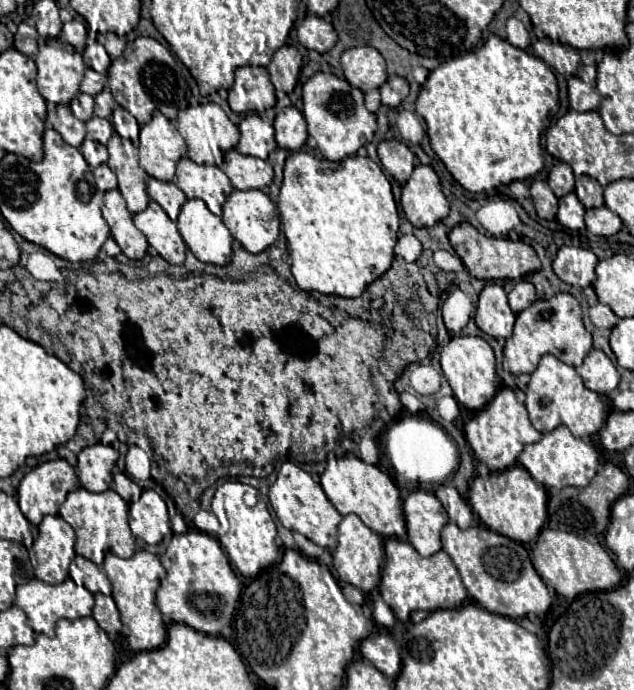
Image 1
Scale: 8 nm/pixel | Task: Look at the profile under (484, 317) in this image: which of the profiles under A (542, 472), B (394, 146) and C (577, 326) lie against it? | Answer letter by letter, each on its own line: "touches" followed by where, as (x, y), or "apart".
A: apart
B: apart
C: touches (512, 328)

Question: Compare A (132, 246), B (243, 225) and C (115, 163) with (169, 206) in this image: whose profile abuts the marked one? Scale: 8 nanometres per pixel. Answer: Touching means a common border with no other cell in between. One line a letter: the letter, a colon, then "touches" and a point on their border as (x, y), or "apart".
A: apart
B: apart
C: touches (146, 189)

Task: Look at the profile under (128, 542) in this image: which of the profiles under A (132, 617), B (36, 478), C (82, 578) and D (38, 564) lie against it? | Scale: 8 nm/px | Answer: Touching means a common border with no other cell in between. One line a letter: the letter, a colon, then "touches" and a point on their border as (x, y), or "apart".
A: touches (118, 556)
B: touches (65, 498)
C: touches (89, 559)
D: touches (72, 529)

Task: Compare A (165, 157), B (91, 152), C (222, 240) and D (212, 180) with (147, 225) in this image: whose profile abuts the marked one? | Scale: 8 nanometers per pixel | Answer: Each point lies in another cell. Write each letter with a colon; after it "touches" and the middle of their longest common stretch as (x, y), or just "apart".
A: apart
B: apart
C: touches (180, 236)
D: apart

